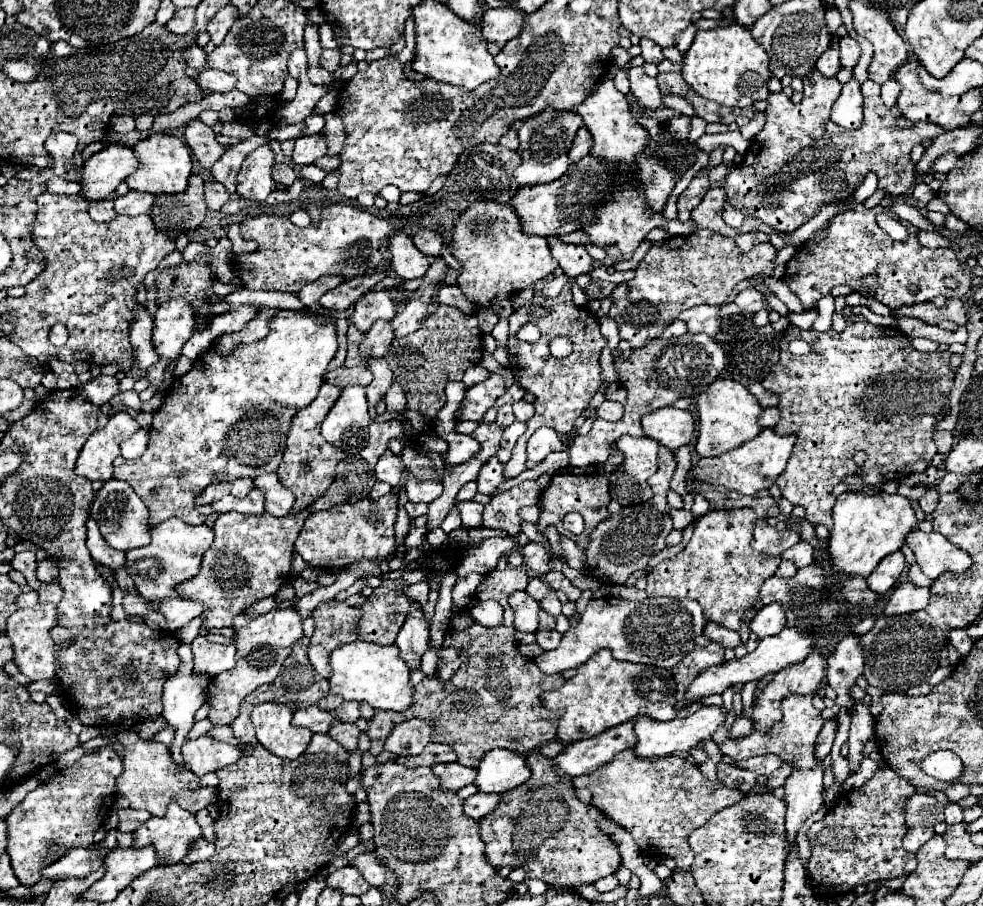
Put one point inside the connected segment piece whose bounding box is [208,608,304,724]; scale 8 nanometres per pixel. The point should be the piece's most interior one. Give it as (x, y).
(263, 642)

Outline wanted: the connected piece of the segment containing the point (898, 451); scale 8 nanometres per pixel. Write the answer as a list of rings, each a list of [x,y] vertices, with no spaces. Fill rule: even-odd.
[[[848,316],[846,328],[842,332],[802,330],[790,324],[780,342],[780,362],[762,382],[766,390],[778,394],[780,398],[780,420],[774,430],[778,434],[804,434],[804,442],[798,442],[798,446],[794,446],[786,470],[776,480],[782,498],[790,500],[792,504],[804,506],[804,518],[814,526],[824,524],[826,528],[832,528],[832,506],[836,502],[832,488],[844,476],[862,474],[864,482],[874,486],[890,480],[902,480],[916,472],[922,474],[930,466],[934,456],[934,426],[950,410],[948,394],[952,382],[954,374],[950,370],[950,352],[918,352],[916,348],[912,348],[906,334],[896,328],[874,326],[864,316]],[[794,338],[808,342],[812,346],[810,354],[790,354],[788,344]],[[858,450],[864,450],[868,454],[868,460],[862,466],[856,466],[852,462],[852,456]]]

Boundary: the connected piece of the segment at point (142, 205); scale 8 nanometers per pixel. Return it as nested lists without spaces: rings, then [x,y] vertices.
[[[130,190],[128,194],[114,198],[114,210],[116,210],[118,214],[138,216],[138,214],[146,214],[146,212],[150,212],[152,202],[154,202],[154,194]]]

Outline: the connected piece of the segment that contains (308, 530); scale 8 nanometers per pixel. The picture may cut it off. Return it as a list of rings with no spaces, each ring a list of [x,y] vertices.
[[[386,494],[378,500],[364,498],[356,504],[338,504],[330,510],[314,512],[306,518],[296,540],[296,552],[312,568],[344,568],[358,560],[386,560],[396,550],[396,522],[398,496]]]

